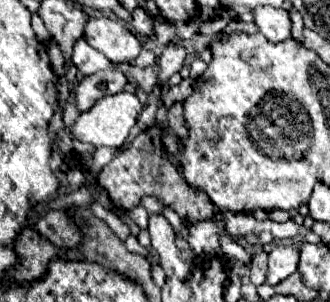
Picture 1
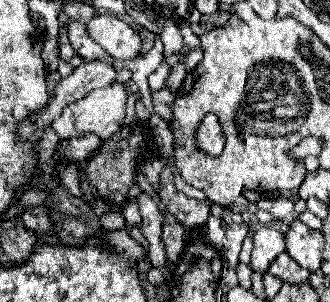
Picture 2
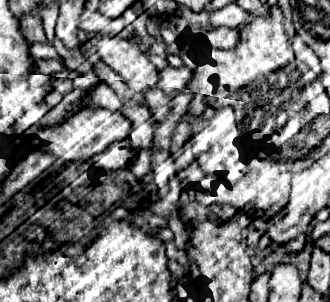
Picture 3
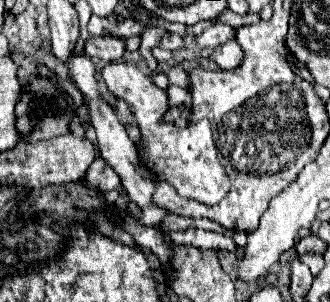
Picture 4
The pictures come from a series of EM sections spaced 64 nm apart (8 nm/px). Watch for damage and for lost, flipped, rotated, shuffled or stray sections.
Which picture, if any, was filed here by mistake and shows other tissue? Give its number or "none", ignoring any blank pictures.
none

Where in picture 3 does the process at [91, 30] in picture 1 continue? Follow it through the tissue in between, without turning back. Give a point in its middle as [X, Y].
[131, 63]

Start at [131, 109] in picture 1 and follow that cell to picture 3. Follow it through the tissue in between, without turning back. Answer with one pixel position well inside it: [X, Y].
[91, 132]

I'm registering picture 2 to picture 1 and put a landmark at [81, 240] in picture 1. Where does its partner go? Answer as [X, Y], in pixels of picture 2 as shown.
[72, 230]

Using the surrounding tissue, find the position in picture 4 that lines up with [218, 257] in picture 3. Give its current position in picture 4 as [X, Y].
[200, 274]

